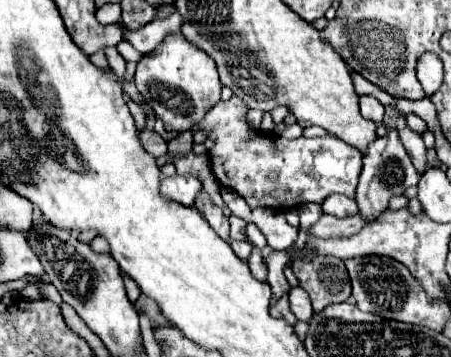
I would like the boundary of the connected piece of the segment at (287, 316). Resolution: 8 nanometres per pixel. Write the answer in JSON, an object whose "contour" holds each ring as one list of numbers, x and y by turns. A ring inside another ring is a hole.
{"contour":[[283,295,279,301,277,301,277,305,273,305,271,309,269,309,269,313,271,313,271,317,275,317,275,319,285,319,289,325,293,325,295,327,295,323,297,323,297,317,291,313,291,309,289,309,289,295]]}

